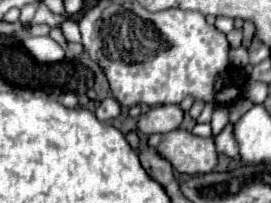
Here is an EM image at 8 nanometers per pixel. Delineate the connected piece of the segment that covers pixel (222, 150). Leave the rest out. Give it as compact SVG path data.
M227 124L223 128L223 132L215 138L215 146L219 154L225 154L229 158L233 158L237 154L237 142L233 142L233 132L231 132L231 124Z

